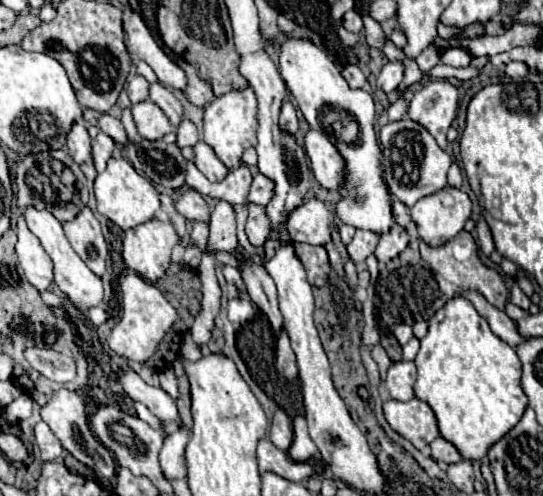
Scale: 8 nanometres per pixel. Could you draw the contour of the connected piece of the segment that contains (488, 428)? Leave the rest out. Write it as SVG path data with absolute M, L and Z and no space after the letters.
M453 297L431 317L415 365L415 397L433 409L441 437L453 443L463 459L481 461L489 447L519 423L527 407L527 395L519 387L521 363L515 349L493 335L465 297Z

